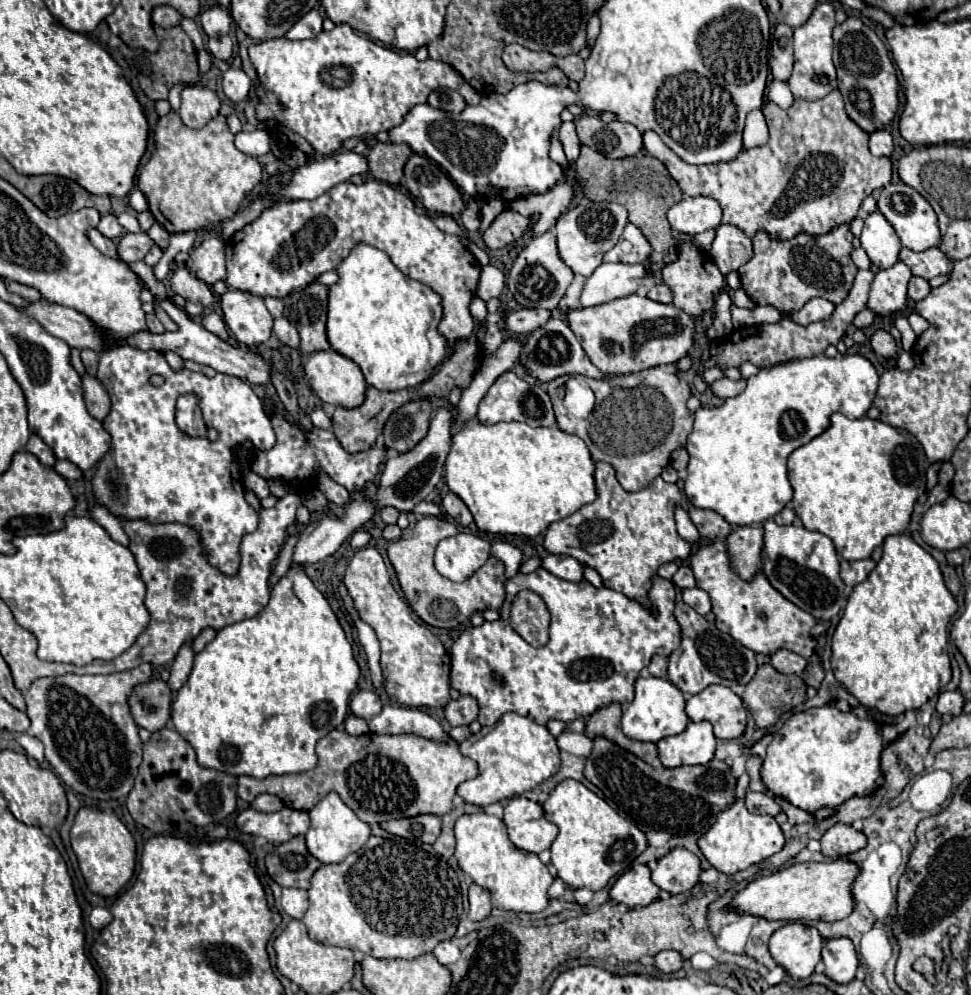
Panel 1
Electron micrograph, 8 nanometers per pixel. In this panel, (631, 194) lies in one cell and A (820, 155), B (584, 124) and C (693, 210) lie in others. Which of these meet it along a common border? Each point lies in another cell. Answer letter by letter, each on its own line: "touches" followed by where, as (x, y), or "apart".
A: touches (667, 169)
B: touches (607, 156)
C: touches (666, 214)

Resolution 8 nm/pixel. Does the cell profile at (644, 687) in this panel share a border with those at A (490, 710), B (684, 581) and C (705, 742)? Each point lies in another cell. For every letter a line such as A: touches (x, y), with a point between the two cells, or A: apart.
A: touches (633, 688)
B: apart
C: touches (674, 734)

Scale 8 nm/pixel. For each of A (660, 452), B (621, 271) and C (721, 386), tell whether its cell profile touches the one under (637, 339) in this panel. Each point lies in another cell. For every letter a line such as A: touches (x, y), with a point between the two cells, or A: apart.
A: touches (640, 370)
B: touches (608, 301)
C: apart

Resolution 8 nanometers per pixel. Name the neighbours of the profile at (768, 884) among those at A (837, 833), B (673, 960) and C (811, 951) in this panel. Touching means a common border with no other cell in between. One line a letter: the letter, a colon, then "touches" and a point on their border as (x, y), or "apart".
A: touches (838, 858)
B: apart
C: touches (797, 920)

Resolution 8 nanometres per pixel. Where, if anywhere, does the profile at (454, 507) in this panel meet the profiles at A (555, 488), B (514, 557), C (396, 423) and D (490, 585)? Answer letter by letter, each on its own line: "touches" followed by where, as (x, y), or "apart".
A: touches (464, 504)
B: apart
C: apart
D: touches (452, 521)

